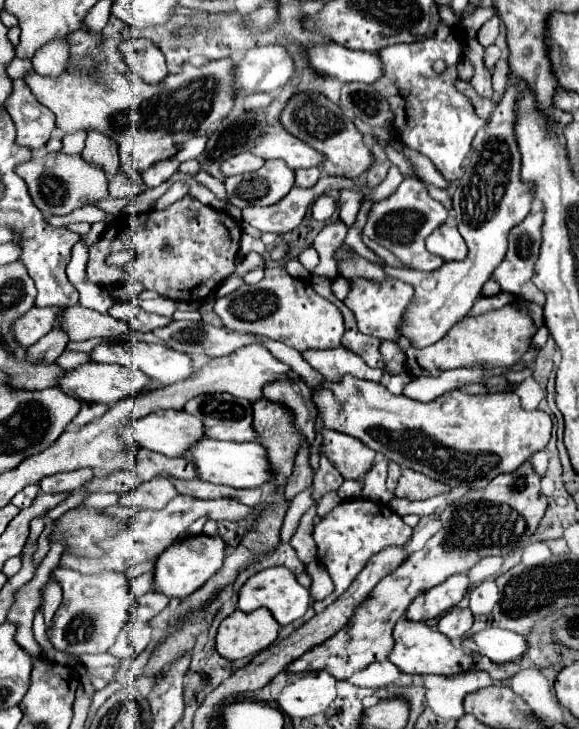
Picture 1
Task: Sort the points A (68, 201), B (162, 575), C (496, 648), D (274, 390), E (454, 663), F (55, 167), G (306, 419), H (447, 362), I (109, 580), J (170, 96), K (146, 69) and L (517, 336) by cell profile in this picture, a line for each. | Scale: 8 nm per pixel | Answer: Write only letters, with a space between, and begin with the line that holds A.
A F
B
C
D G
E
H L
I
J
K

